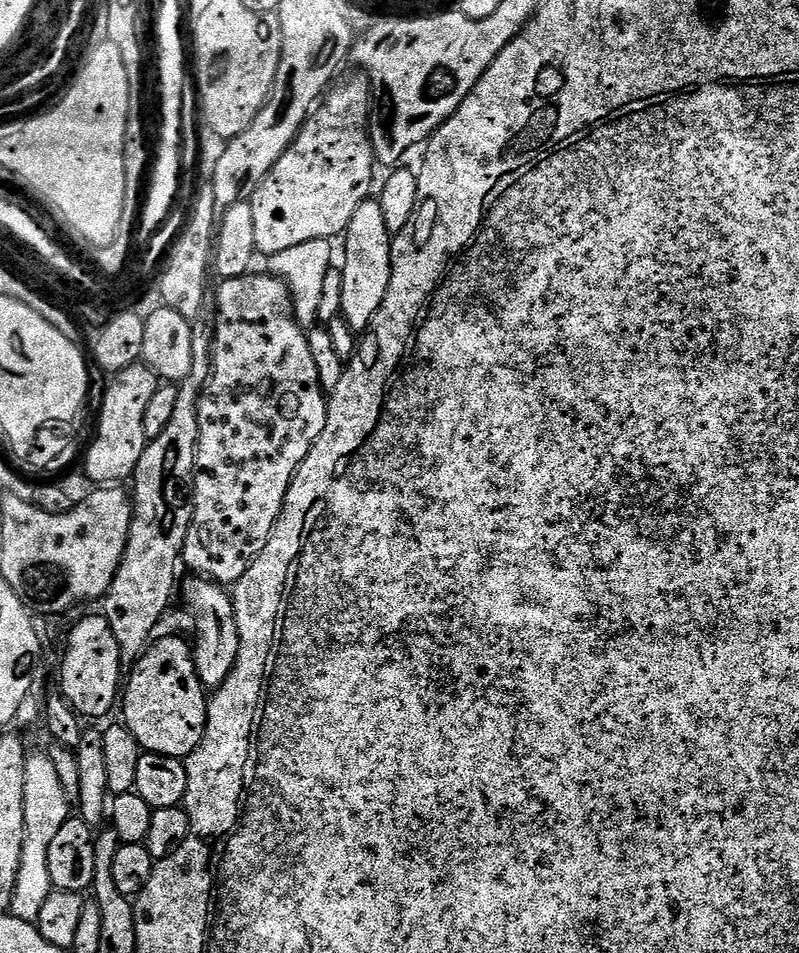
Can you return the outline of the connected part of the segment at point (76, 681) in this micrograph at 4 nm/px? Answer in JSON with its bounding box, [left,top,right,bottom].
[58,614,122,718]

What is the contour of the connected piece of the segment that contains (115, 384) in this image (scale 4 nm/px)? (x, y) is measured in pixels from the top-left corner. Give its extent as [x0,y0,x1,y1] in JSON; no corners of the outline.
[82,362,162,486]

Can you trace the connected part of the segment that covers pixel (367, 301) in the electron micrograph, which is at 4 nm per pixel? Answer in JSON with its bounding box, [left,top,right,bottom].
[339,199,393,334]

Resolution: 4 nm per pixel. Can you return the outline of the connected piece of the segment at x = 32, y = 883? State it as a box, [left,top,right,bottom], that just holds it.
[10,754,70,924]

